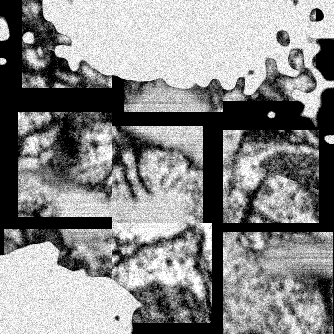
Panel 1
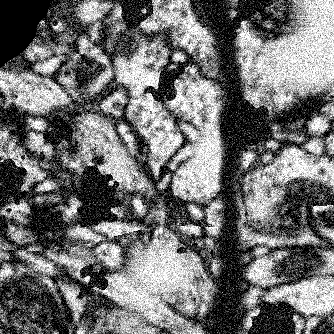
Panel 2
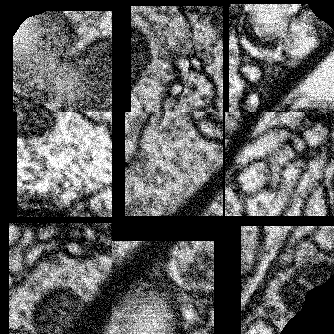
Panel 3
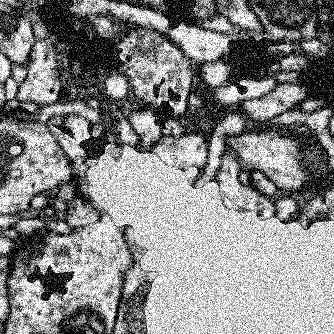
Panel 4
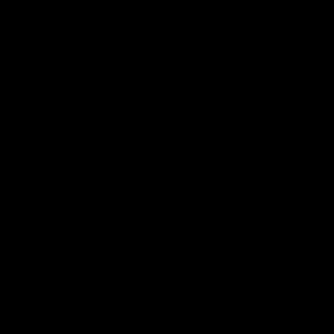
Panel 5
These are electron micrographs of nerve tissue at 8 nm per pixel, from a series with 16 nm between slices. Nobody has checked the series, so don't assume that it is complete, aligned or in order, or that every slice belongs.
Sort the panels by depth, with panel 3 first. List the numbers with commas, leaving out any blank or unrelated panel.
3, 4, 1, 2

